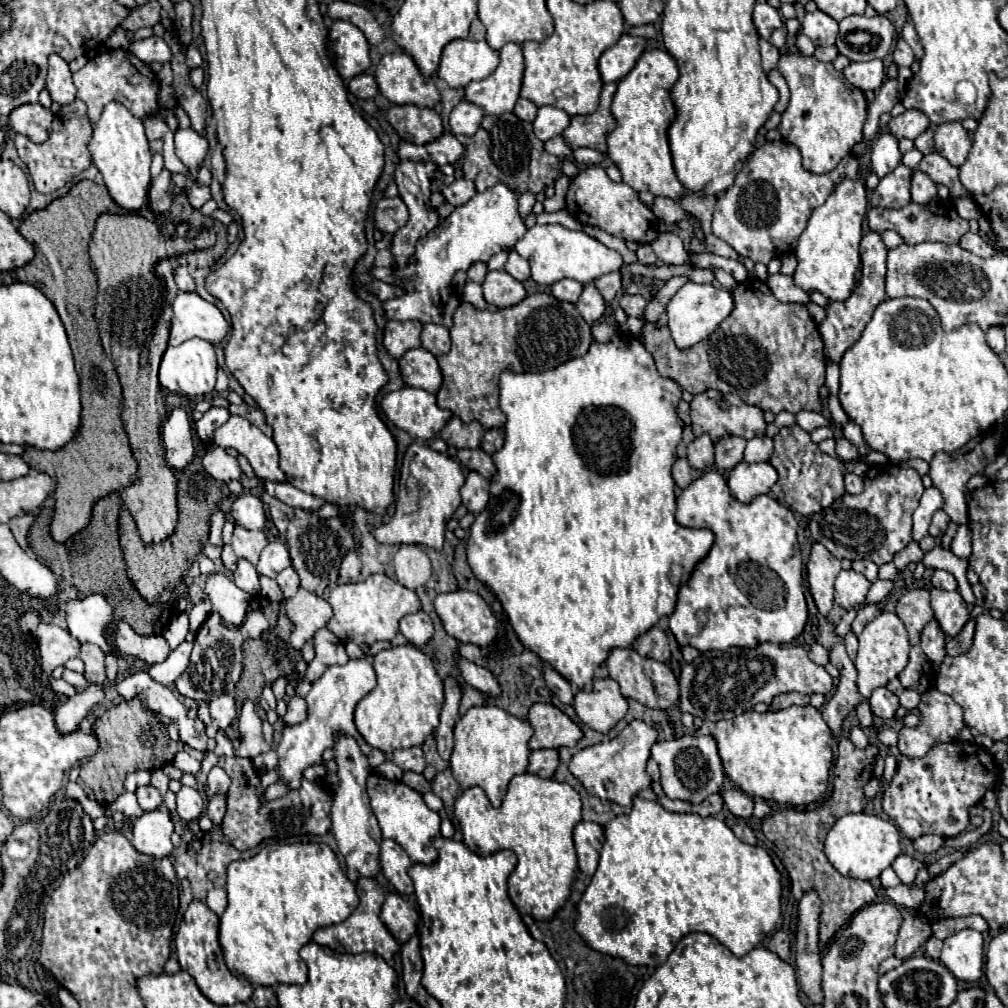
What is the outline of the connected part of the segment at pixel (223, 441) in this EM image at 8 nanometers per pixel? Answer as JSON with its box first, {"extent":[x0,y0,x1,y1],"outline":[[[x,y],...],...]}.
{"extent":[214,415,286,481],"outline":[[[230,415],[230,419],[216,429],[214,445],[222,449],[236,449],[240,455],[244,455],[258,479],[270,479],[270,481],[286,481],[286,475],[278,467],[278,449],[270,437],[266,437],[256,425],[252,425],[248,419]]]}

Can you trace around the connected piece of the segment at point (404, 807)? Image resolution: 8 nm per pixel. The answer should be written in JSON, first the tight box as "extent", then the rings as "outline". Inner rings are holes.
{"extent":[366,773,440,863],"outline":[[[376,773],[368,775],[366,789],[368,789],[372,811],[378,819],[378,823],[380,823],[382,837],[394,839],[396,843],[400,843],[400,847],[404,847],[404,851],[408,851],[408,857],[414,863],[432,863],[432,861],[436,861],[438,853],[432,847],[432,839],[440,835],[440,815],[426,807],[424,799],[422,799],[422,793],[414,791],[412,787],[408,787],[400,781],[390,781],[390,779],[380,777]]]}

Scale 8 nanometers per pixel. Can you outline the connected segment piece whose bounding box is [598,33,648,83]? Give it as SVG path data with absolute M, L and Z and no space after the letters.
M624 33L616 45L606 49L600 57L598 69L604 83L616 83L620 81L638 61L638 57L646 51L646 39L634 37L630 33Z

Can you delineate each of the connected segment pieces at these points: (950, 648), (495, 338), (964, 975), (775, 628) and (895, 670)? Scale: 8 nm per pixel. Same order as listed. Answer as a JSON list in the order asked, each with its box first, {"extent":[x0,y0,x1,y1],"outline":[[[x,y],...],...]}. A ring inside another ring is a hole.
[{"extent":[946,605,984,655],"outline":[[[976,605],[976,607],[972,609],[972,613],[970,613],[970,621],[968,621],[968,623],[964,625],[964,629],[946,645],[946,653],[948,653],[948,655],[962,655],[962,653],[966,653],[966,651],[970,649],[972,637],[974,637],[974,617],[980,615],[980,613],[984,613],[984,607]]]},{"extent":[436,293,592,429],"outline":[[[548,293],[530,295],[522,303],[506,307],[506,309],[498,309],[494,313],[492,311],[478,311],[468,303],[460,303],[456,313],[454,313],[454,325],[450,329],[450,337],[452,337],[450,351],[438,359],[440,371],[444,377],[442,387],[436,393],[438,407],[450,409],[464,423],[480,421],[484,429],[502,427],[506,421],[504,413],[498,411],[498,379],[500,379],[500,373],[504,369],[514,369],[514,371],[522,369],[522,361],[516,355],[516,351],[534,353],[536,373],[540,373],[540,371],[554,369],[572,357],[584,355],[592,343],[590,325],[582,319],[582,315],[576,311],[576,307],[572,303],[566,303],[566,301],[558,301],[554,295],[548,295]]]},{"extent":[940,929,984,985],"outline":[[[962,929],[944,941],[940,961],[958,981],[970,985],[982,977],[984,965],[982,941],[984,941],[982,935],[974,929]]]},{"extent":[670,471,808,651],"outline":[[[706,471],[700,479],[692,481],[678,497],[676,501],[676,521],[684,527],[706,527],[710,529],[714,535],[716,535],[716,541],[710,549],[710,553],[694,567],[690,579],[686,583],[680,585],[680,591],[678,591],[678,601],[676,601],[676,609],[674,613],[670,615],[670,631],[674,633],[676,641],[680,645],[692,645],[696,647],[698,651],[712,651],[712,649],[730,649],[730,647],[756,647],[758,643],[764,643],[764,641],[770,641],[770,643],[788,643],[792,641],[794,637],[798,637],[806,625],[806,619],[808,619],[808,611],[806,611],[806,599],[804,599],[804,591],[802,591],[802,561],[796,559],[794,555],[794,547],[796,547],[796,531],[798,531],[798,523],[792,515],[792,511],[784,505],[780,505],[774,497],[770,495],[758,495],[754,497],[750,503],[740,503],[728,489],[728,483],[724,479],[722,473],[718,471]]]},{"extent":[854,611,908,697],"outline":[[[880,611],[872,623],[866,625],[862,635],[858,637],[860,647],[858,647],[858,657],[854,661],[856,671],[858,671],[858,691],[862,697],[870,697],[874,689],[884,687],[888,681],[892,681],[908,663],[908,635],[904,629],[904,623],[898,619],[896,613],[890,611]]]}]

